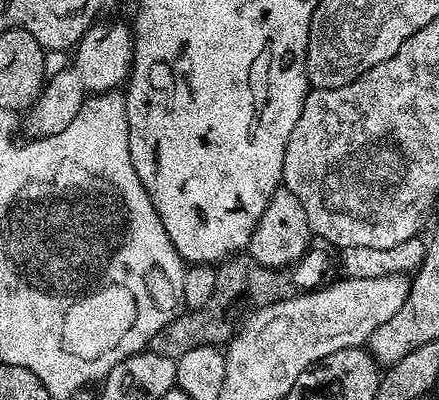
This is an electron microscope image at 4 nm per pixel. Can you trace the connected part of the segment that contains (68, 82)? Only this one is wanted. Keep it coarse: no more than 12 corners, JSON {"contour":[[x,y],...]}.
{"contour":[[129,25],[90,27],[74,63],[28,111],[31,135],[64,132],[88,96],[130,77]]}

